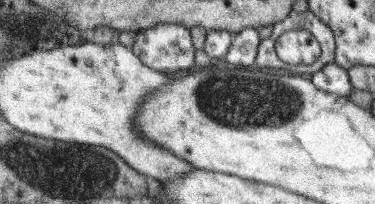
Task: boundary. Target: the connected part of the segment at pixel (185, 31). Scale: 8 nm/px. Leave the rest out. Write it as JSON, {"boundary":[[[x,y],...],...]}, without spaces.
{"boundary":[[[158,23],[150,29],[139,30],[132,50],[148,67],[171,76],[198,68],[190,28],[182,24]]]}

